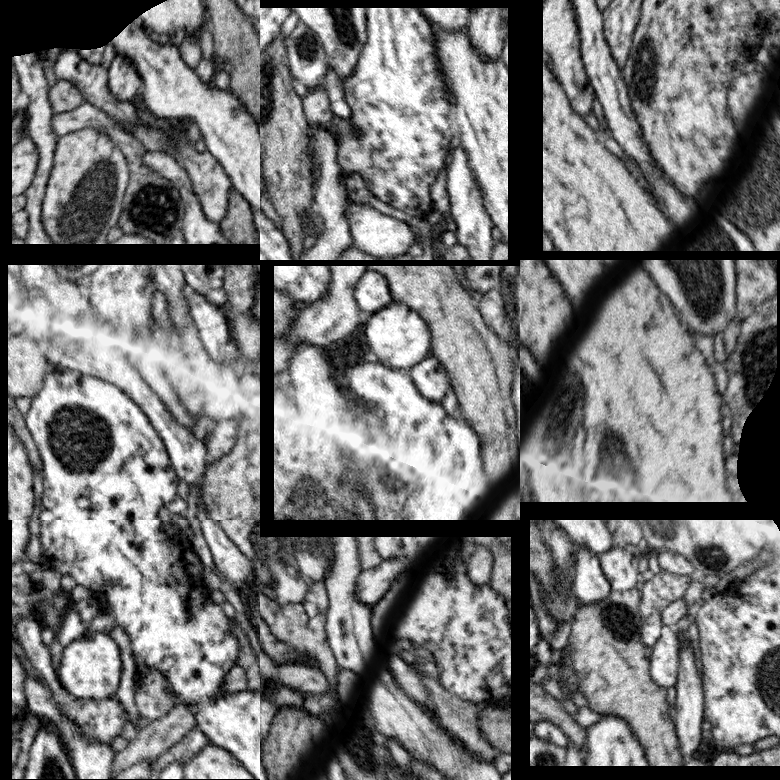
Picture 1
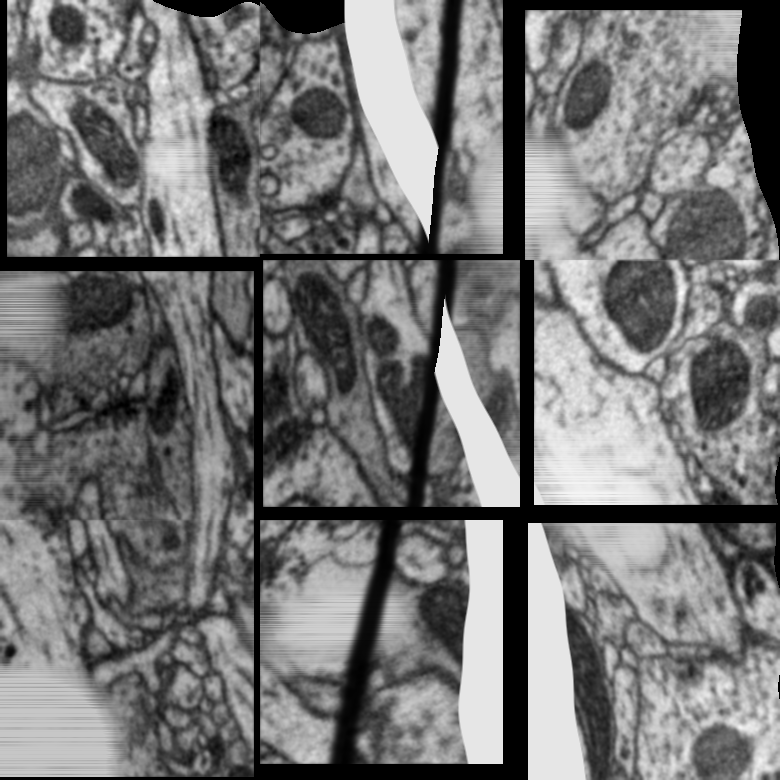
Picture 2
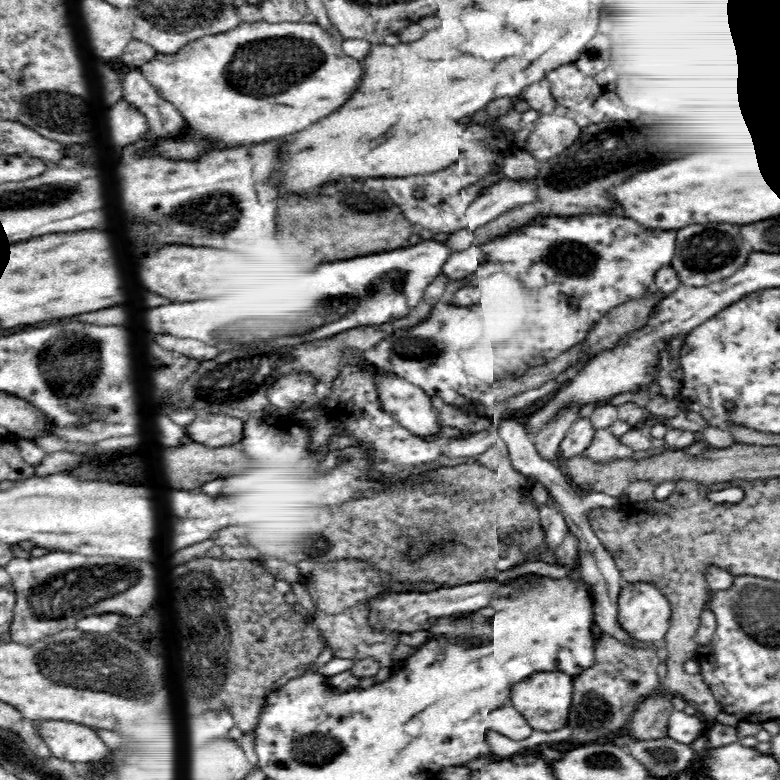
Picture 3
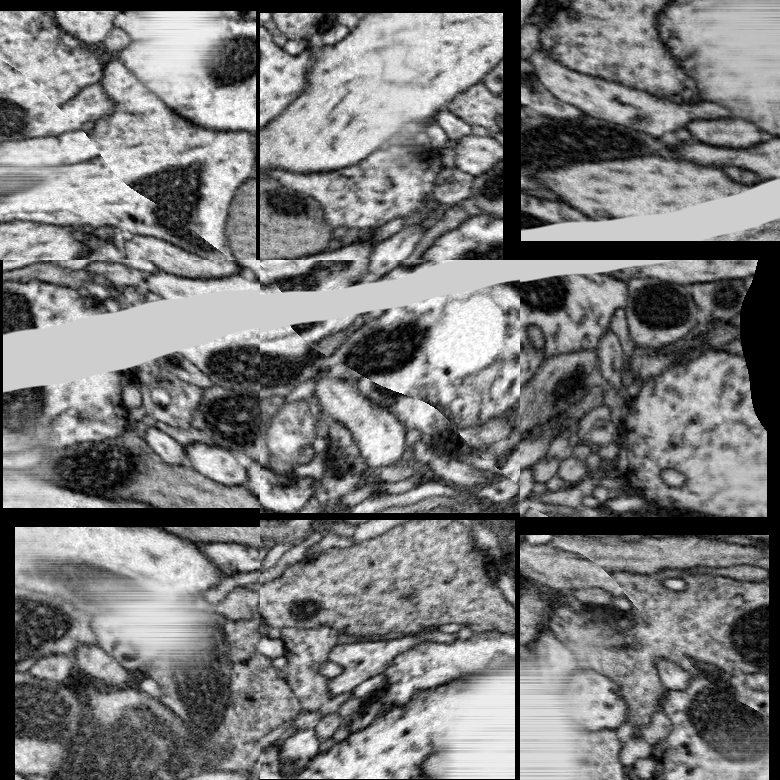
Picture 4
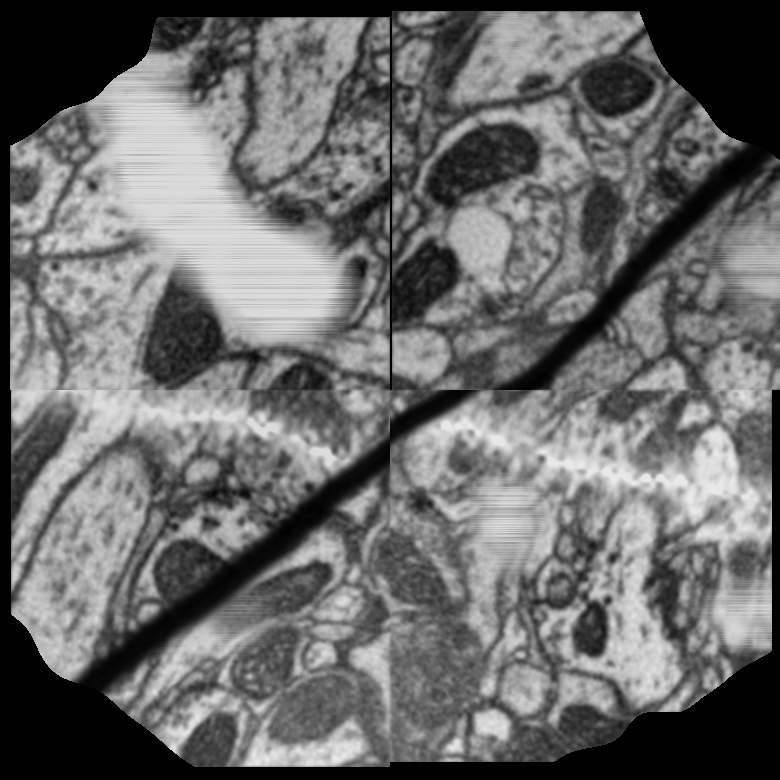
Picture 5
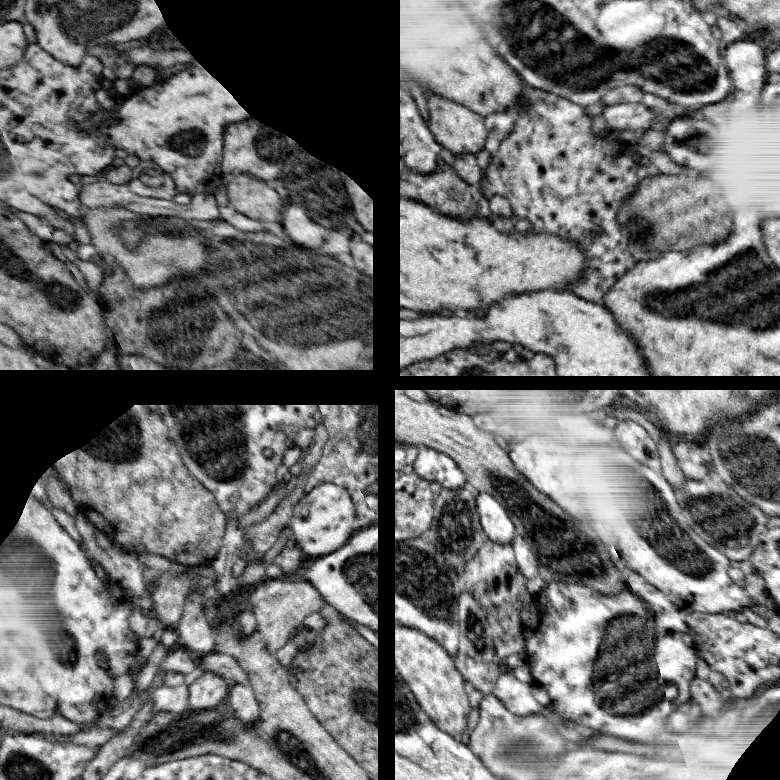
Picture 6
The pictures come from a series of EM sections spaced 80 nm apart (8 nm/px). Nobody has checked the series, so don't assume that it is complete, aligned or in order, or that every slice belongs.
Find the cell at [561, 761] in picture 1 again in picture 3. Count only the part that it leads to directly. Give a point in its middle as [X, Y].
[704, 254]

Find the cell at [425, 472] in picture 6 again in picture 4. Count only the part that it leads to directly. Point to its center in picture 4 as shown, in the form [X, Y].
[287, 494]

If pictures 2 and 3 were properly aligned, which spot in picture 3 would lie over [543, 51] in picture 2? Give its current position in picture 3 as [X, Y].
[18, 160]

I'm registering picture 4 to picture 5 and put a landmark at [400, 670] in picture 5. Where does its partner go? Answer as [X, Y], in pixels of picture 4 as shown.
[121, 741]

